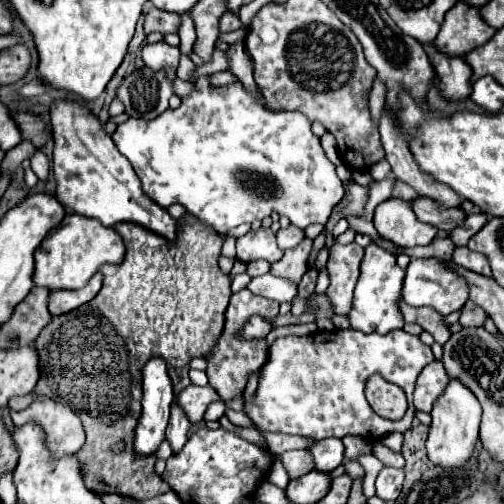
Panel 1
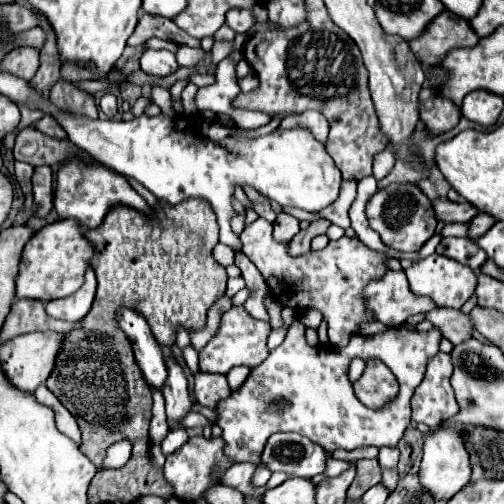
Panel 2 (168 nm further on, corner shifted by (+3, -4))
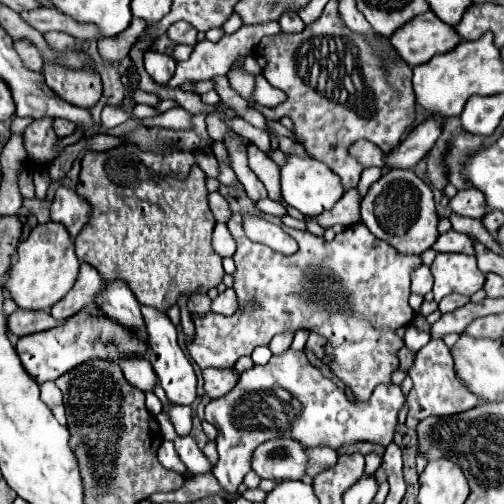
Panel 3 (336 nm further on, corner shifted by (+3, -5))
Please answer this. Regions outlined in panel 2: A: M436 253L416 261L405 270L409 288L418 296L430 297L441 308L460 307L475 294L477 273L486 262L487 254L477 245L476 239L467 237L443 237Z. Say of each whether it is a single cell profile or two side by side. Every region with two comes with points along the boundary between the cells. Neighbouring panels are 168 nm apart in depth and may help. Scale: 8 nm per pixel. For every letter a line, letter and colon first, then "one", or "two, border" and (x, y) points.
A: two, border (436, 253), (465, 263), (477, 272)

